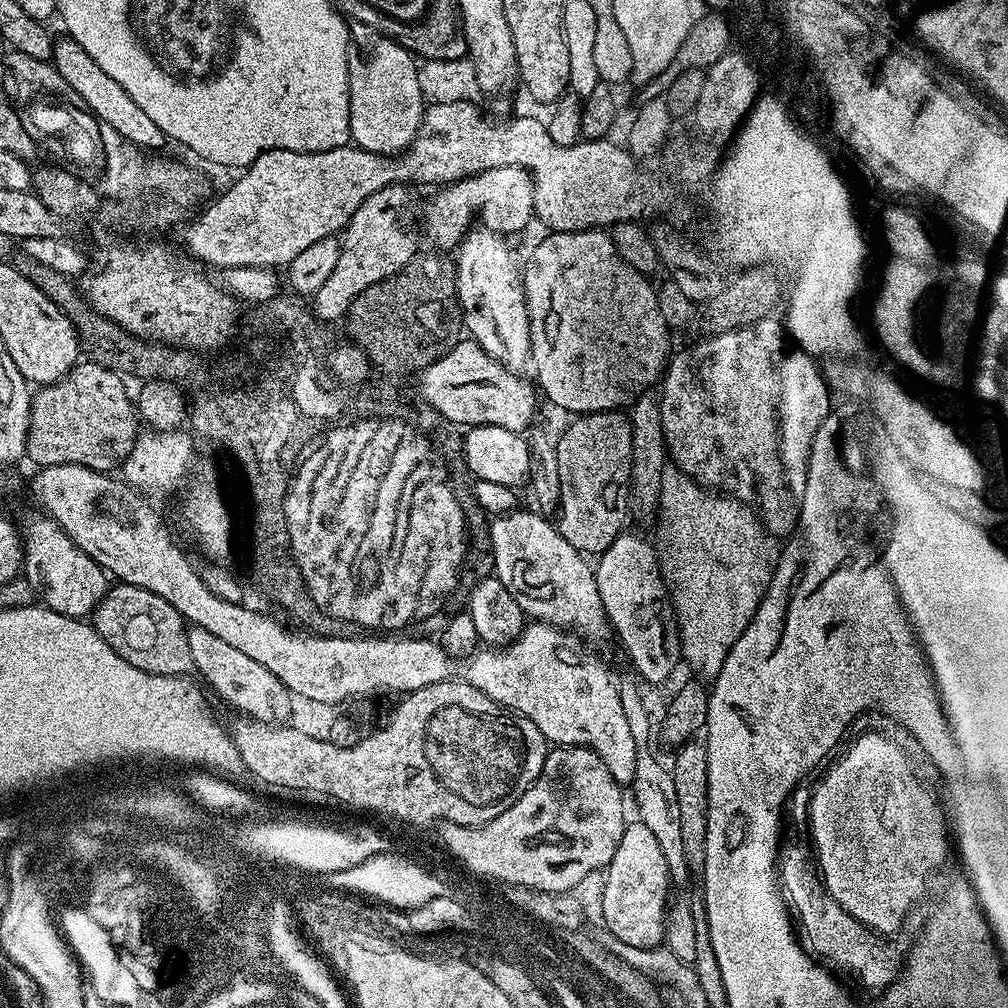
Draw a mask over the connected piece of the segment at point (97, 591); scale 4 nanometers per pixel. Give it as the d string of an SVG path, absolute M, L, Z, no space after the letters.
M47 514L22 520L22 576L39 603L63 616L87 617L107 594L109 577Z

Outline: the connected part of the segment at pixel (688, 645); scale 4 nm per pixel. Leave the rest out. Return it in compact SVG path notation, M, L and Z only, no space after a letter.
M669 466L664 469L662 474L662 490L660 491L660 507L654 513L654 521L656 520L656 536L654 535L654 547L658 557L658 565L660 575L663 577L664 587L666 589L667 599L670 601L670 608L676 611L676 624L680 627L680 644L678 640L678 652L684 655L684 660L688 663L688 668L692 672L697 672L699 679L704 682L715 680L718 670L722 670L722 662L726 662L726 654L730 654L730 650L734 646L734 642L738 642L738 638L742 638L742 630L746 630L746 626L754 618L754 614L760 605L760 599L764 597L764 593L768 590L768 585L772 583L774 575L774 567L772 568L772 555L776 552L776 540L772 536L768 536L768 532L764 529L762 521L756 517L756 512L752 508L747 508L743 499L737 498L731 494L717 494L715 491L709 490L703 484L696 483L692 477L687 476L681 468Z

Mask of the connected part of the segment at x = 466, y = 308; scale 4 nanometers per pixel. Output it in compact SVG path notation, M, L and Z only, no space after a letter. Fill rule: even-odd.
M474 228L470 231L466 232L460 243L457 245L455 249L454 255L456 255L456 264L454 263L454 271L453 271L453 282L455 286L455 301L458 307L458 312L460 315L460 322L463 322L465 330L470 334L469 339L479 345L481 349L483 349L484 353L486 353L491 360L496 361L500 364L507 364L506 362L514 362L516 361L520 354L524 353L524 355L531 349L531 344L529 342L529 324L528 324L528 311L527 305L523 298L523 291L520 285L520 280L518 277L518 272L512 268L512 262L501 242L503 240L497 233L492 233L488 229L485 228Z

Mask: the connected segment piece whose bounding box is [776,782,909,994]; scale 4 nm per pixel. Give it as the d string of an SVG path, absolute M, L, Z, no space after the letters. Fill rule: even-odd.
M801 782L788 796L786 827L776 858L776 879L780 898L794 925L796 938L813 960L827 966L841 977L849 976L856 984L869 988L872 994L888 988L900 976L908 955L909 945L900 938L889 938L871 932L858 918L846 914L824 888L810 847L808 804L812 801L812 788Z

